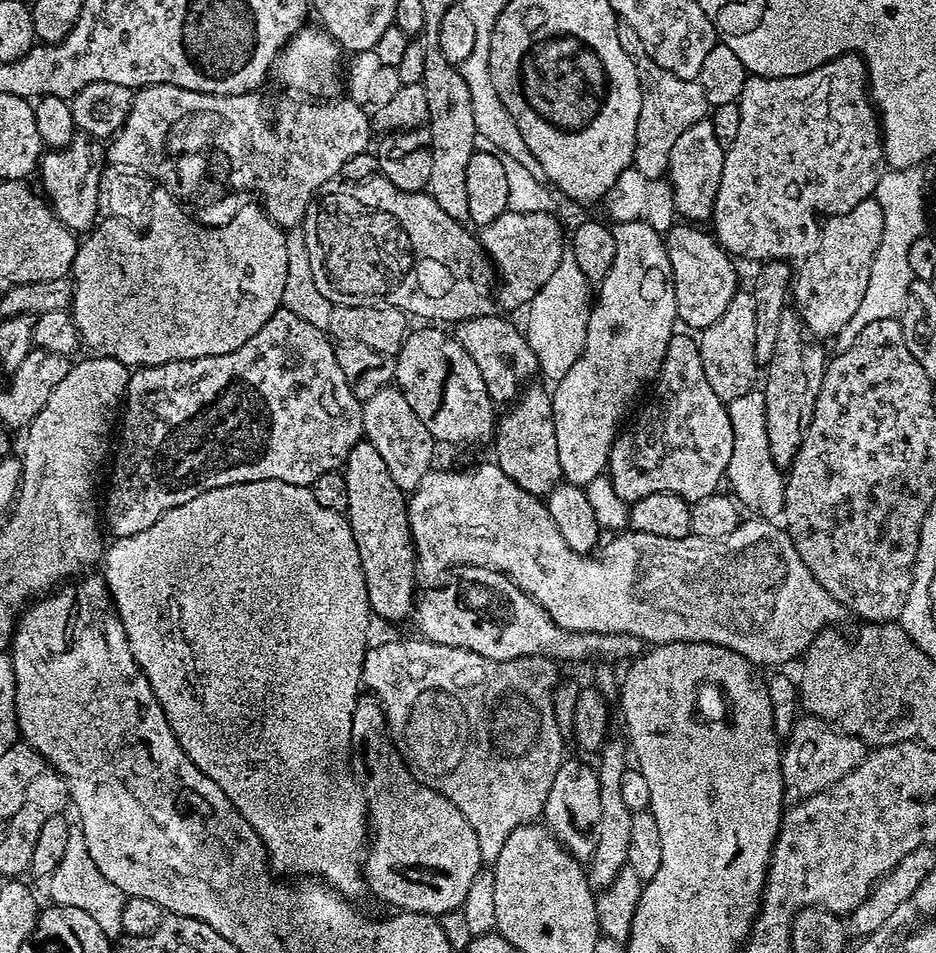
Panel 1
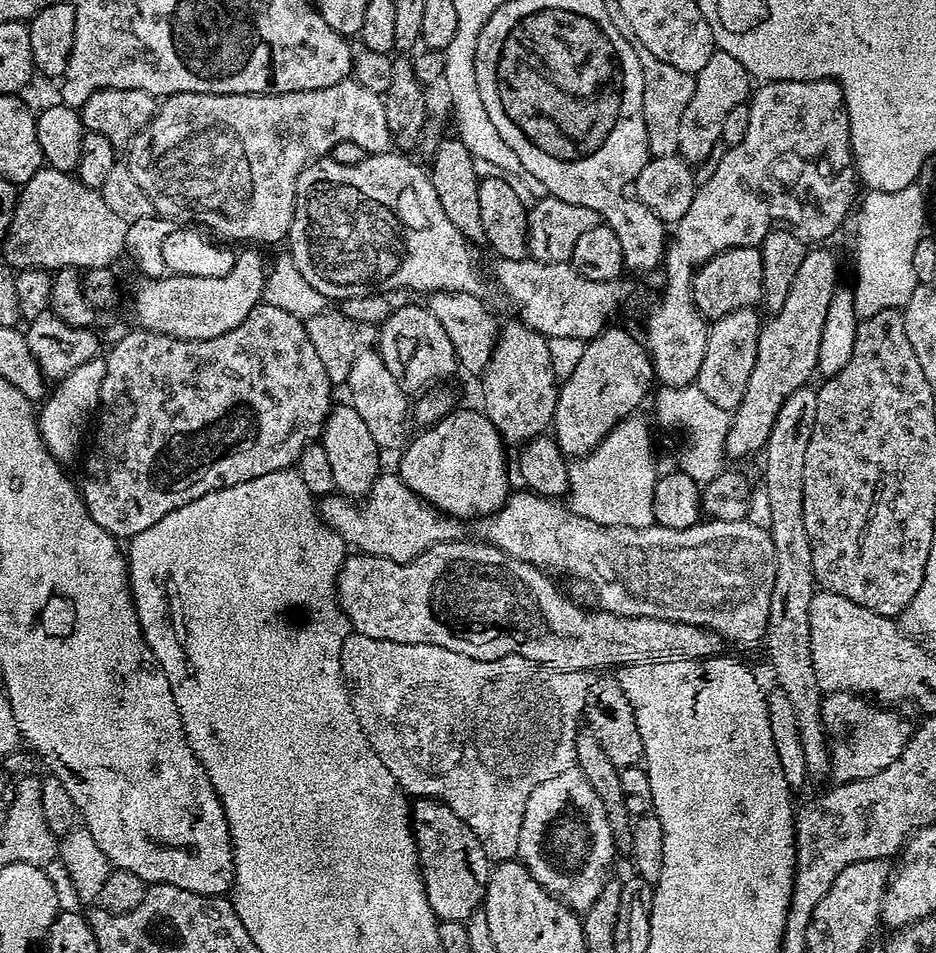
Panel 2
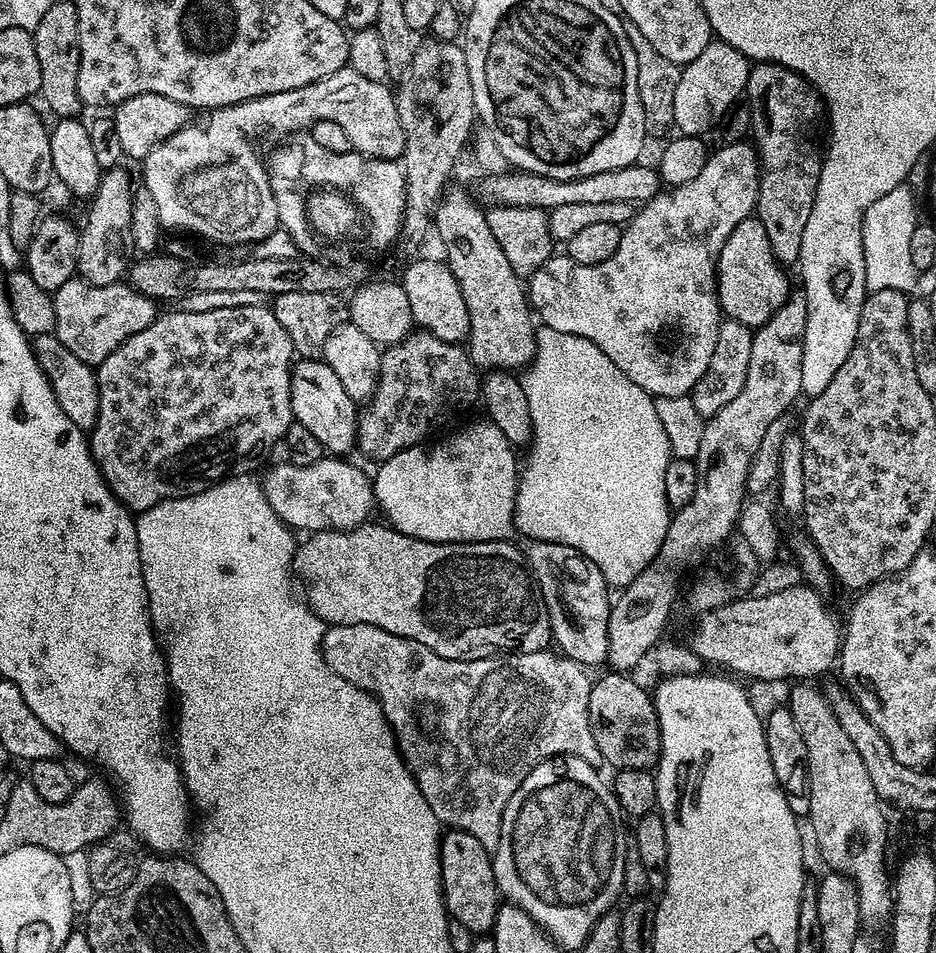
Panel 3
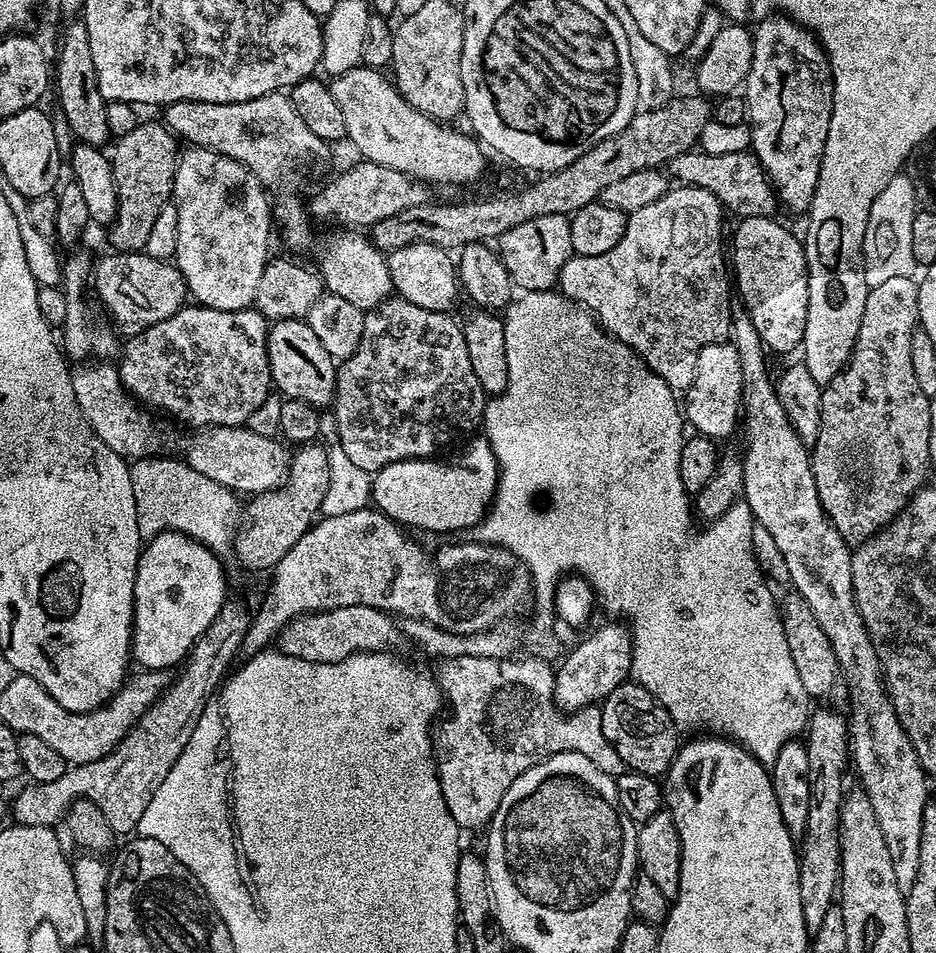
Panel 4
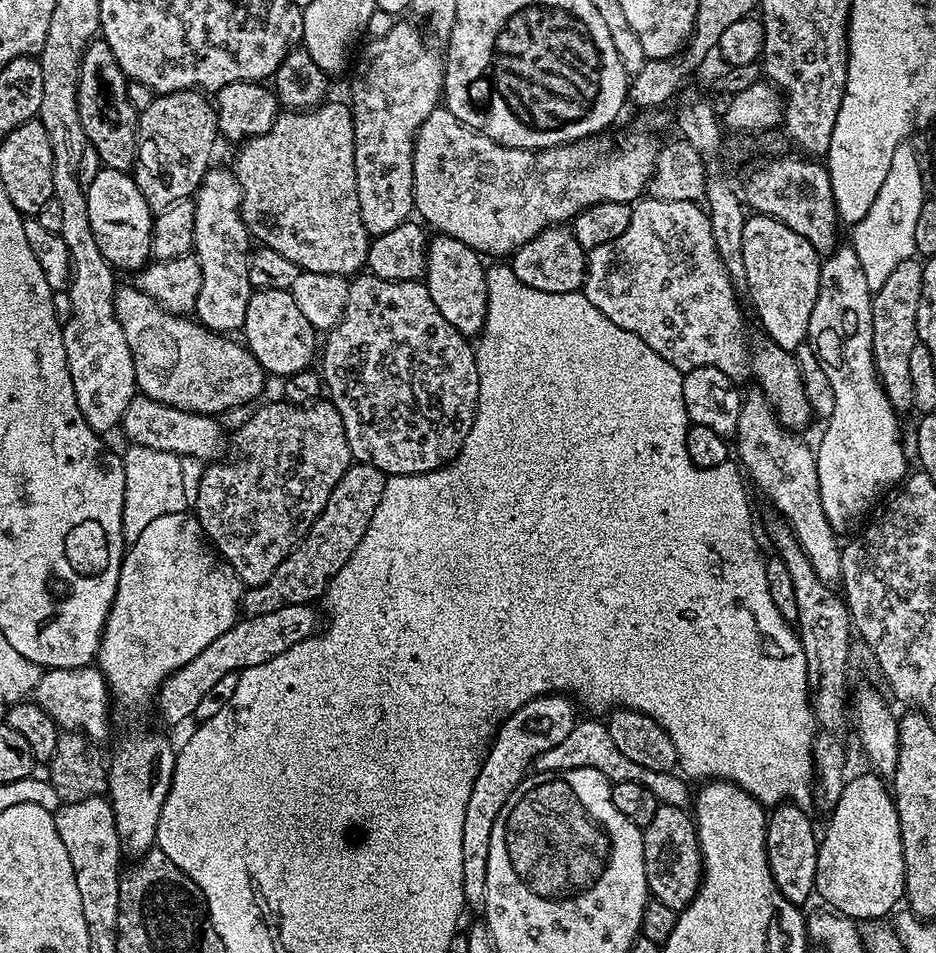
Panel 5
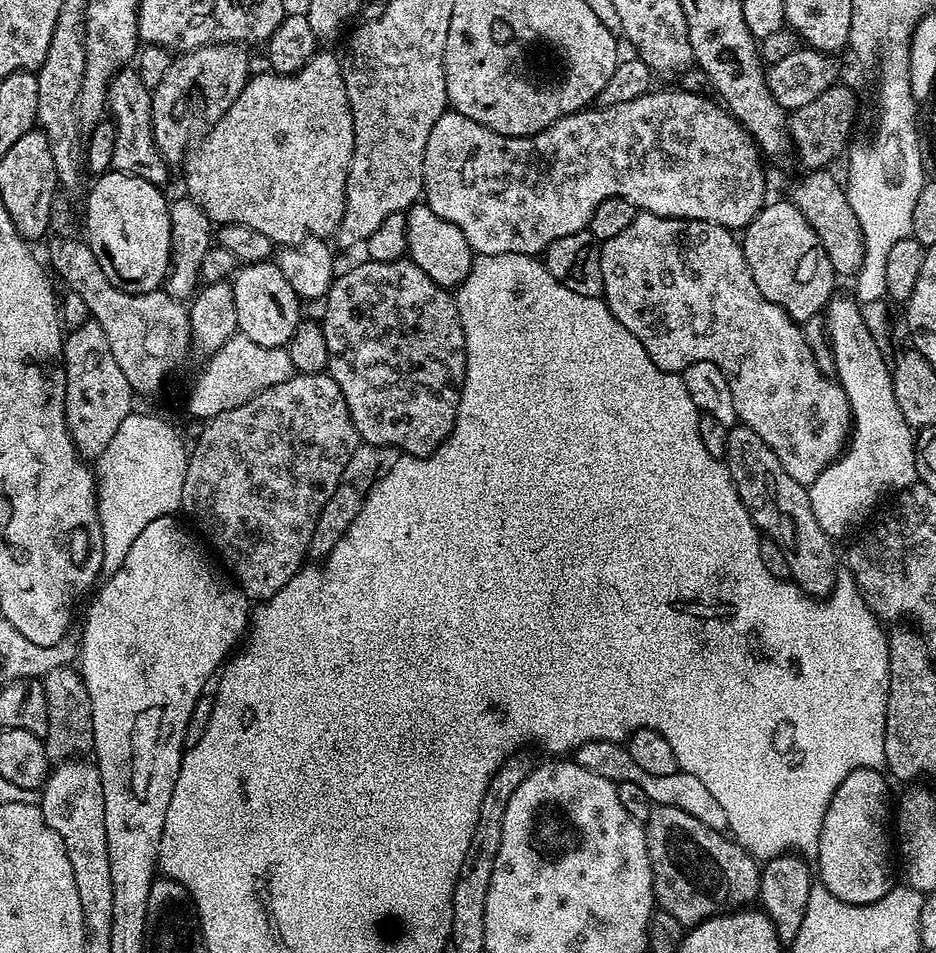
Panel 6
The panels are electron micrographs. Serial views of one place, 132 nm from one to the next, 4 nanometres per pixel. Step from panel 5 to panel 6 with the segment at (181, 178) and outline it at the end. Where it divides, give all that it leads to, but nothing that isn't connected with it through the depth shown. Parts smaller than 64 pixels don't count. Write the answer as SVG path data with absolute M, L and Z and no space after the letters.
M207 44L177 55L162 82L151 89L154 142L169 166L179 165L194 141L217 124L242 94L250 79L244 52L247 51L239 44Z

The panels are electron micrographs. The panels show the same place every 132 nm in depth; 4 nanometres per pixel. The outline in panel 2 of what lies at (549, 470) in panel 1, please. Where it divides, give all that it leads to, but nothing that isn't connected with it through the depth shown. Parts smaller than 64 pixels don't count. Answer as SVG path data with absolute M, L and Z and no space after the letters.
M523 322L515 323L499 329L480 388L484 391L482 411L500 432L504 444L523 446L549 431L556 409L558 373L550 358L549 337L527 328Z

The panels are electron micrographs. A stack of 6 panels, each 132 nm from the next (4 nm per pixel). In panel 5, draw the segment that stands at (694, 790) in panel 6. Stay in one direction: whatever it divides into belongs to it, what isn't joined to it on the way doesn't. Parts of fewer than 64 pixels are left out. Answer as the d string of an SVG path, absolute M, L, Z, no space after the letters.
M581 719L565 740L558 742L558 746L546 750L546 754L542 754L534 761L534 768L537 773L593 768L602 773L606 779L611 780L613 784L638 782L642 786L646 786L646 790L655 794L661 804L687 809L694 800L693 789L688 789L689 781L683 775L677 774L675 771L646 770L642 766L638 766L638 762L630 762L630 758L626 758L626 754L622 754L622 750L618 750L618 746L614 746L614 738L610 738L607 723L601 721L599 724L596 720Z

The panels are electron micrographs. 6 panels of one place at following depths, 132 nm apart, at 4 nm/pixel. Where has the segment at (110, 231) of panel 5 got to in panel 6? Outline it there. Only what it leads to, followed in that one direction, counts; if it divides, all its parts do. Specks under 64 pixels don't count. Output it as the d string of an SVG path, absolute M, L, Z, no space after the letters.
M109 170L91 182L93 184L88 192L88 205L84 208L84 228L88 231L86 243L90 246L94 258L98 258L102 274L106 274L106 278L110 278L110 282L118 286L118 290L126 290L130 294L157 291L164 283L172 258L169 197L164 197L160 193L163 191L157 185L115 170Z

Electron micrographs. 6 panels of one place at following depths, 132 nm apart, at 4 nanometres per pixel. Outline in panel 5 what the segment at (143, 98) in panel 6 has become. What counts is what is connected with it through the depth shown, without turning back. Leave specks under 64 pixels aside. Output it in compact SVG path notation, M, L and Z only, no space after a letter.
M94 38L86 46L82 54L82 62L78 70L78 114L82 118L82 130L86 134L91 148L98 150L101 165L119 172L131 173L136 162L136 126L138 113L130 106L128 85L130 81L118 66L118 58L114 58L114 50L102 38Z

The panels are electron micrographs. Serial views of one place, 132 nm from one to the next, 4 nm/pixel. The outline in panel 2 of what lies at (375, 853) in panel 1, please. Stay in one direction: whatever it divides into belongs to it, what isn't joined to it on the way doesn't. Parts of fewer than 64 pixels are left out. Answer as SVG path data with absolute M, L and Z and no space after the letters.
M417 799L411 805L415 825L416 848L420 851L420 870L424 874L424 889L434 914L440 920L467 922L483 905L488 889L490 861L483 844L441 800Z

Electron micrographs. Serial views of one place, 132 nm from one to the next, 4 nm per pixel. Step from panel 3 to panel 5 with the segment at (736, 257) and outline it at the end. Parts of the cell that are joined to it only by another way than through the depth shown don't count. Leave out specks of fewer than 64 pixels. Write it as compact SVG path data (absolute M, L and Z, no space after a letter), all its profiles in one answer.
M752 214L745 219L742 230L742 262L746 262L747 295L752 295L752 304L756 307L756 316L764 327L764 336L772 340L781 348L795 353L799 346L808 339L810 314L814 314L814 302L818 298L820 285L820 266L822 256L816 252L814 246L796 234L774 217Z

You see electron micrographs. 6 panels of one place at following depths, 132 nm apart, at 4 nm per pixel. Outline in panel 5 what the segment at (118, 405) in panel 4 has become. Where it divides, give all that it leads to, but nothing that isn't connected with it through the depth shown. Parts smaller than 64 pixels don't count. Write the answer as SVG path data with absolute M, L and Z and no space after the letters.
M137 395L130 402L124 414L122 429L131 443L138 446L150 446L150 450L166 450L176 456L193 456L203 462L216 462L225 455L224 447L229 447L230 440L224 437L221 421L214 416L203 416L197 412L187 412L174 406L166 406L148 396Z

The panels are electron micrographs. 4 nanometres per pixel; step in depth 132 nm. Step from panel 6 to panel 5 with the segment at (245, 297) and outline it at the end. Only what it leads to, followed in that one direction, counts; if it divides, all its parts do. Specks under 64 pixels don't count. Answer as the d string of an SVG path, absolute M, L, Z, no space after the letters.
M262 288L253 291L250 298L250 306L246 306L246 322L242 329L242 340L249 352L254 354L254 358L264 367L265 373L276 376L291 378L299 372L309 371L313 367L312 359L318 356L318 340L316 344L318 329L310 322L306 322L302 310L298 310L298 302L294 302L291 291L287 288L282 290L270 290Z

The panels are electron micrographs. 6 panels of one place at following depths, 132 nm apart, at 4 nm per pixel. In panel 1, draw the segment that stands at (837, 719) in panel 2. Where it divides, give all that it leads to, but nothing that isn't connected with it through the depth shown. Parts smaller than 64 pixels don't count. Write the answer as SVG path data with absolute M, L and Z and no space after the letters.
M807 714L797 719L788 743L783 745L780 753L780 777L784 783L784 798L788 802L799 802L816 792L828 791L830 785L855 770L866 755L866 745L857 736L849 736L827 720Z

